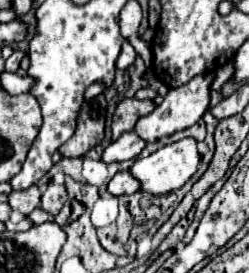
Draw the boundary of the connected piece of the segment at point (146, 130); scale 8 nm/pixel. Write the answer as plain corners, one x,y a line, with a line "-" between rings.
202,74
192,78
188,84
180,86
180,88
172,88
168,90
168,94
164,96
162,104
154,108
152,114
140,118
134,126
134,132
144,140
144,142
156,142
164,136
172,136
174,132
180,132
184,128
190,128
192,124
196,124
204,112
210,106
210,84
212,84
212,74

